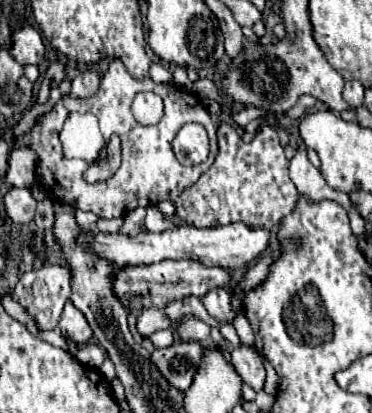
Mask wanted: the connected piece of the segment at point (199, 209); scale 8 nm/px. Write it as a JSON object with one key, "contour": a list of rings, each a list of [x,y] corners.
{"contour":[[[221,123],[217,129],[217,141],[219,153],[211,169],[175,201],[177,217],[195,227],[221,227],[239,221],[254,228],[272,230],[295,209],[299,197],[299,191],[289,179],[289,161],[283,153],[277,131],[263,123],[253,141],[245,143],[235,125]]]}

